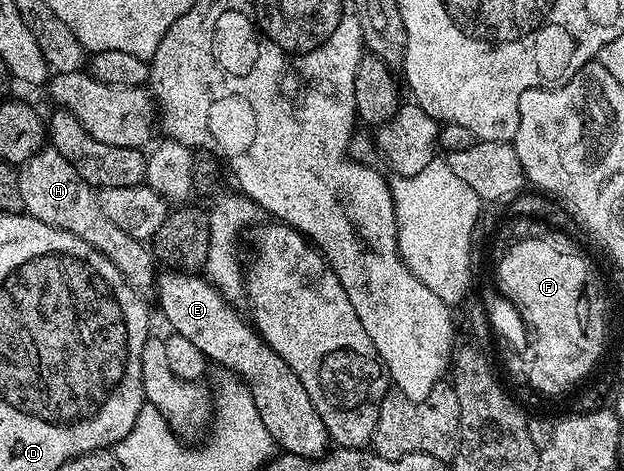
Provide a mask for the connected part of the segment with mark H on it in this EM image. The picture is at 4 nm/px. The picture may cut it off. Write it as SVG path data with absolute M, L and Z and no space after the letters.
M44 147L38 153L34 153L24 165L18 166L17 172L21 183L21 199L27 216L37 219L41 223L49 223L49 227L64 229L85 239L85 243L89 243L89 247L101 251L108 257L113 263L113 267L117 267L117 271L121 271L124 279L135 289L148 291L147 289L156 288L157 262L152 250L144 242L133 239L133 235L129 235L129 231L123 231L121 227L117 227L117 223L113 223L113 219L109 219L109 215L105 215L105 211L101 211L96 190L85 179L81 179L81 175L77 175L77 171L73 167L73 163L69 163L69 159L62 157L56 149Z

